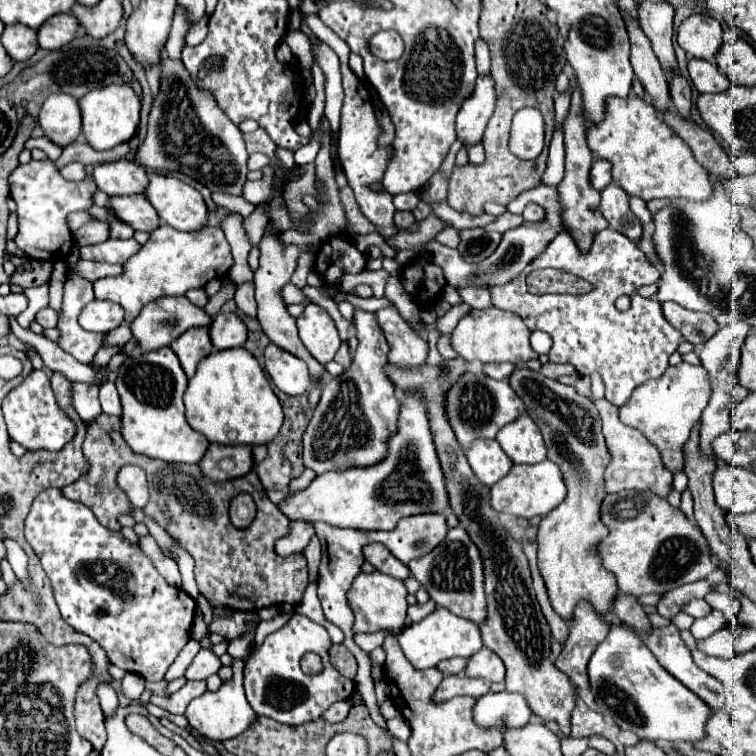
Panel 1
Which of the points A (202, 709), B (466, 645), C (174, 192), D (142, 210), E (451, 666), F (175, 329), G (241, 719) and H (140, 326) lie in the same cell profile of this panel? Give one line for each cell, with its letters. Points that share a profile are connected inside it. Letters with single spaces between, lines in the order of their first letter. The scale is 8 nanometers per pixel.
A G
B
C
D
E
F H

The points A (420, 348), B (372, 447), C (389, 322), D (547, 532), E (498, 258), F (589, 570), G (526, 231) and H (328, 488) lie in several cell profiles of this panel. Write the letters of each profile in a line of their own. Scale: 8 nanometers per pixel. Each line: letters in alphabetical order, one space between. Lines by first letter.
A C
B
D F
E G
H

